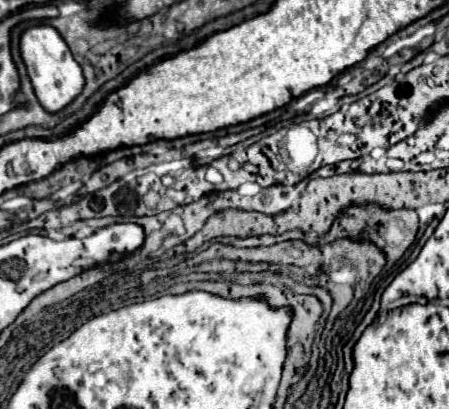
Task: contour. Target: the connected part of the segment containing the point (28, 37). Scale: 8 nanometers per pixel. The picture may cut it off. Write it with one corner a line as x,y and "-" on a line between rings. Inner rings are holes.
39,24
39,26
25,28
23,34
19,36
19,52
27,68
27,76
33,84
33,92
45,112
49,114
61,112
83,92
85,78
83,78
81,66
75,62
69,46
53,26

